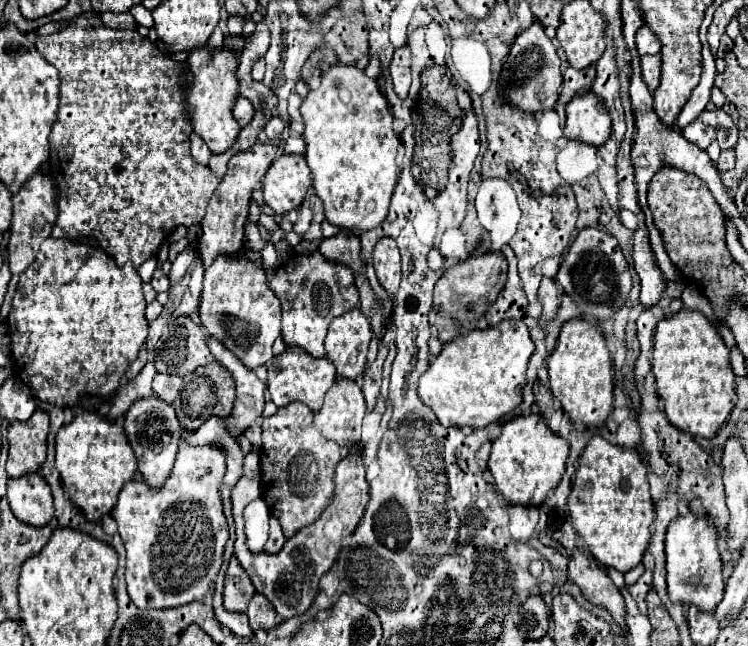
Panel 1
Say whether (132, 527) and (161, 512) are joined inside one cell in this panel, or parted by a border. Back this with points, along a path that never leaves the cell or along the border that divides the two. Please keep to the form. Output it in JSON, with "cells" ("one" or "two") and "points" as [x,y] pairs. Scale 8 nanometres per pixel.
{"cells":"one","points":[[145,522]]}

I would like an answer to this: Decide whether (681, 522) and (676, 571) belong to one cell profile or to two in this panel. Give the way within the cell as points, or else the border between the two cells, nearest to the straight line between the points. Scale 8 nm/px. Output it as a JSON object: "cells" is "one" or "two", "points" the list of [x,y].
{"cells":"one","points":[[677,547]]}

